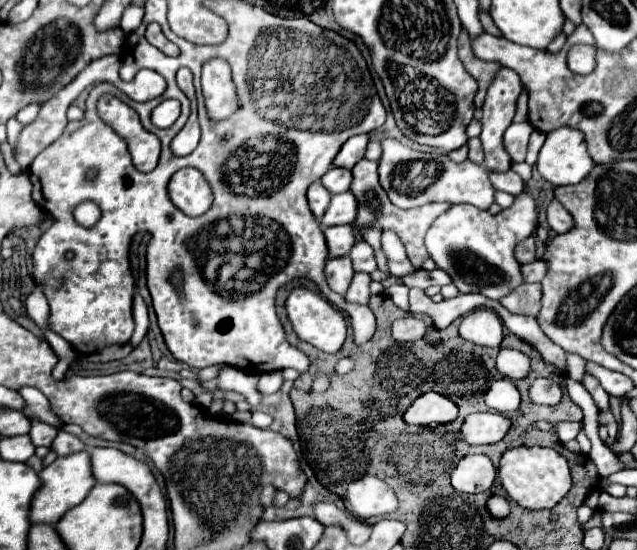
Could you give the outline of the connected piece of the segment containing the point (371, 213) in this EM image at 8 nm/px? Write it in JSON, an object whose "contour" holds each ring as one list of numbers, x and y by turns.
{"contour":[[361,159,353,169,353,183,351,183,351,193,355,195,357,199,357,219,355,223,373,223,377,229,393,229,401,243,405,245,405,251,407,251,407,257,409,261,415,265,415,267,421,267,421,263,429,257,427,255,427,249,423,247,423,235,427,233,427,229,431,227,431,223,435,221,435,217,439,213,445,213,451,205,449,203,429,203,429,205,423,205,423,207,415,207,415,209,399,209,395,207,387,193,383,191,383,187,379,185,379,177,377,177,377,161,369,161,369,159]]}

